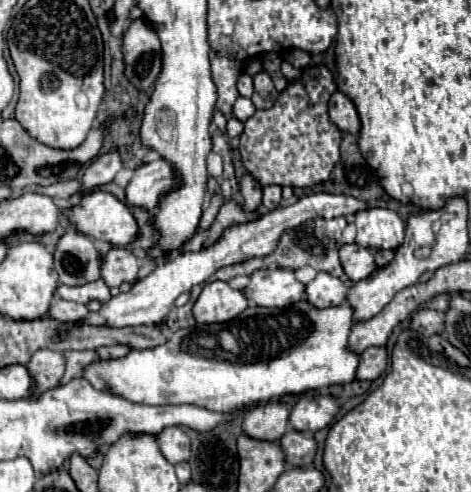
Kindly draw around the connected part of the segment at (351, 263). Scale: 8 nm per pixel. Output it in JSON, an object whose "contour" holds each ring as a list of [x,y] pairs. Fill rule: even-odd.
{"contour":[[[343,244],[339,248],[339,260],[341,266],[351,282],[359,282],[375,272],[375,260],[371,250],[359,246],[359,244]]]}

